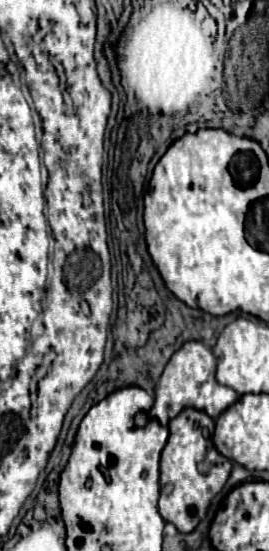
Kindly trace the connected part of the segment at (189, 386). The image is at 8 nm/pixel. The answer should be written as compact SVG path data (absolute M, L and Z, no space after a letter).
M185 342L167 362L157 386L155 396L167 396L167 414L169 418L175 418L183 408L199 408L201 412L207 412L213 420L227 410L239 394L227 386L221 386L215 380L215 356L203 342Z

